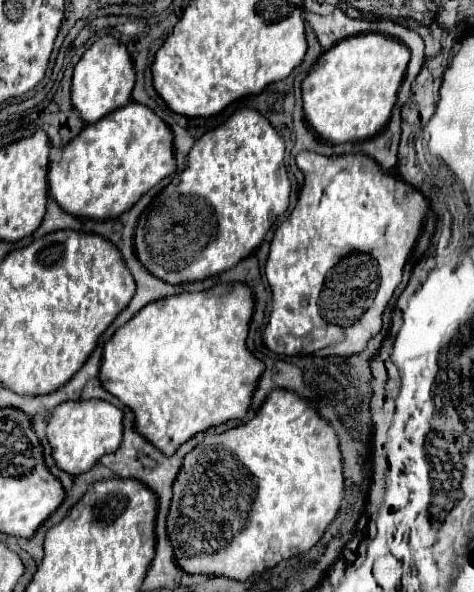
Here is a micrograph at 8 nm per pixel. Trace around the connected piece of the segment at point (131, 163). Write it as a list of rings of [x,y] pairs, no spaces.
[[[130,102],[106,114],[102,120],[86,124],[82,132],[64,146],[62,158],[58,162],[52,162],[48,168],[48,188],[66,214],[84,216],[92,220],[108,220],[130,210],[144,192],[154,188],[162,178],[170,176],[174,170],[176,162],[170,128],[148,106]]]

